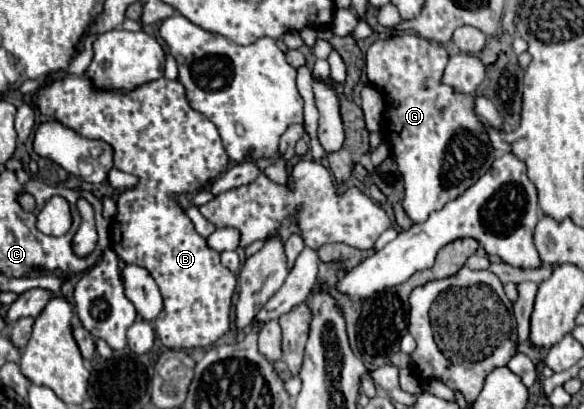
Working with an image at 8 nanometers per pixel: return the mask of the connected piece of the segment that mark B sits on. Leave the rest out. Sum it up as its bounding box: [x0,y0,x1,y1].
[32,77,236,349]

